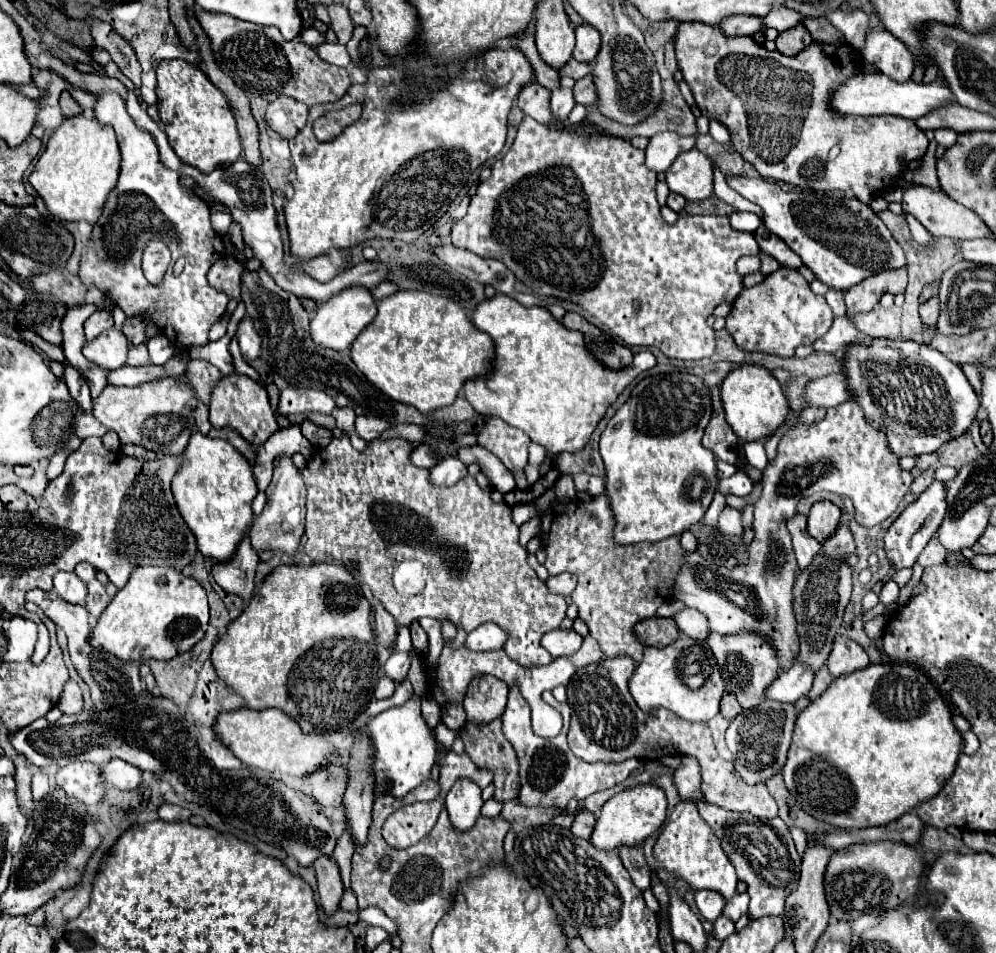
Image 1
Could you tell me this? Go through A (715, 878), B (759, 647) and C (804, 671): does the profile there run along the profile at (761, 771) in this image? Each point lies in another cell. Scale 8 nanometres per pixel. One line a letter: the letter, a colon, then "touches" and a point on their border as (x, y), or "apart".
A: apart
B: touches (754, 706)
C: touches (779, 701)

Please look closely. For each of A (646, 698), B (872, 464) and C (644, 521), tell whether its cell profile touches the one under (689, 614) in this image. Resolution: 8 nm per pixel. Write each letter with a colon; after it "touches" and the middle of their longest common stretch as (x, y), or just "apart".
A: touches (692, 638)
B: touches (702, 613)
C: apart

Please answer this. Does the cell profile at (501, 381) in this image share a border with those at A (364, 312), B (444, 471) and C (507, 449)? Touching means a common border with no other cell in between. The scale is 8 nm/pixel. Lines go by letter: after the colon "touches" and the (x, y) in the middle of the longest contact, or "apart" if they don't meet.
A: apart
B: apart
C: touches (510, 426)

